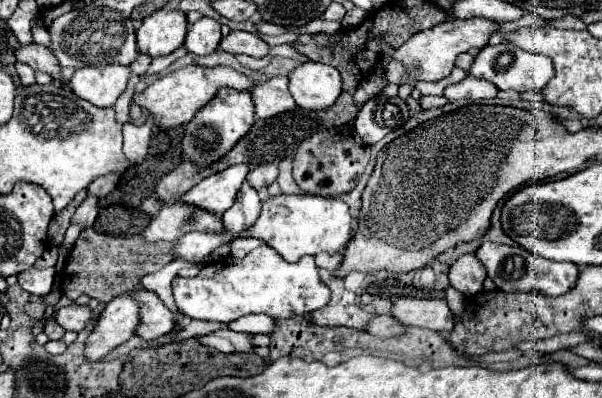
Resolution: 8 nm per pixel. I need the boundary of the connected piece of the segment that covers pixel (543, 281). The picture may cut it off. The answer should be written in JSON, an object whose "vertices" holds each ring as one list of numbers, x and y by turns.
{"vertices":[[483,242,477,250,477,258,487,270,487,276,503,292,537,292,543,296,561,296,577,282,577,266,571,262,553,262,523,250,521,246,501,246,493,242]]}

